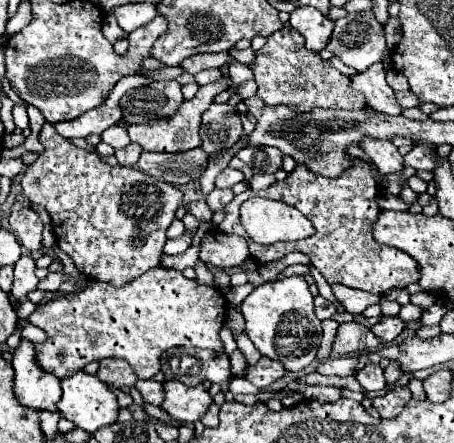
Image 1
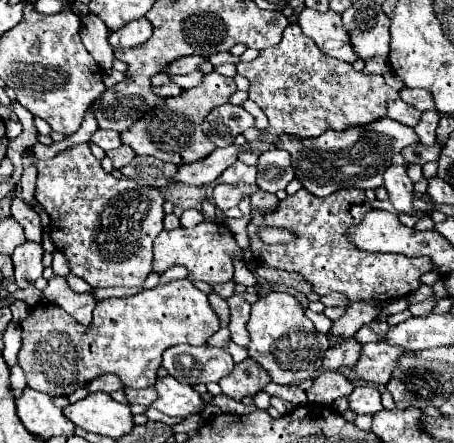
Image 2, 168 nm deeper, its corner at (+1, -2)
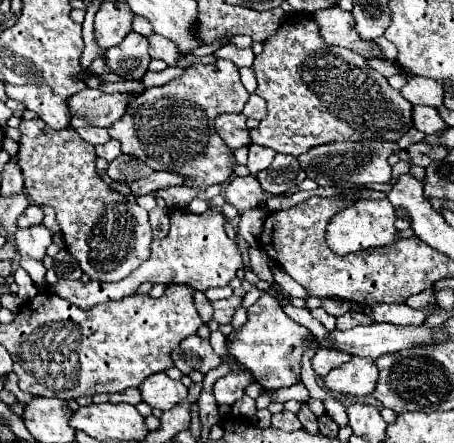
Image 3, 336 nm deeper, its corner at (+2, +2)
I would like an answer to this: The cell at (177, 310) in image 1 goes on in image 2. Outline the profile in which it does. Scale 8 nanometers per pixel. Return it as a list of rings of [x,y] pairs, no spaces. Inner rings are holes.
[[[173,280],[167,284],[157,284],[151,290],[137,292],[125,298],[107,298],[99,300],[93,310],[93,322],[89,326],[81,326],[71,314],[61,310],[55,304],[35,306],[27,320],[21,322],[23,328],[23,348],[17,356],[21,368],[27,376],[27,386],[39,392],[69,396],[77,382],[85,384],[93,378],[113,372],[117,374],[125,386],[129,388],[147,388],[157,380],[157,368],[161,366],[161,354],[175,344],[191,344],[201,346],[207,344],[209,336],[213,336],[221,326],[219,316],[213,312],[207,294],[197,290],[189,280]]]

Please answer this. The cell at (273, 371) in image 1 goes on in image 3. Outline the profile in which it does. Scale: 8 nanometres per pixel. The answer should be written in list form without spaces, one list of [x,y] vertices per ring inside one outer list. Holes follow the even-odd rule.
[[[248,370],[240,372],[240,374],[234,374],[234,372],[228,372],[226,376],[218,378],[212,386],[212,394],[216,398],[216,402],[222,406],[222,404],[228,404],[232,406],[238,398],[244,396],[244,388],[252,382],[252,374]]]

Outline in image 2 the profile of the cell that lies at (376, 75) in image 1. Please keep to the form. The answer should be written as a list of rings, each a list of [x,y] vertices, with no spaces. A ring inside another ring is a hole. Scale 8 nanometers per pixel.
[[[395,100],[395,102],[387,102],[387,116],[391,120],[397,120],[397,122],[405,124],[405,126],[415,126],[421,112],[415,110],[413,106],[405,104],[403,100]]]

